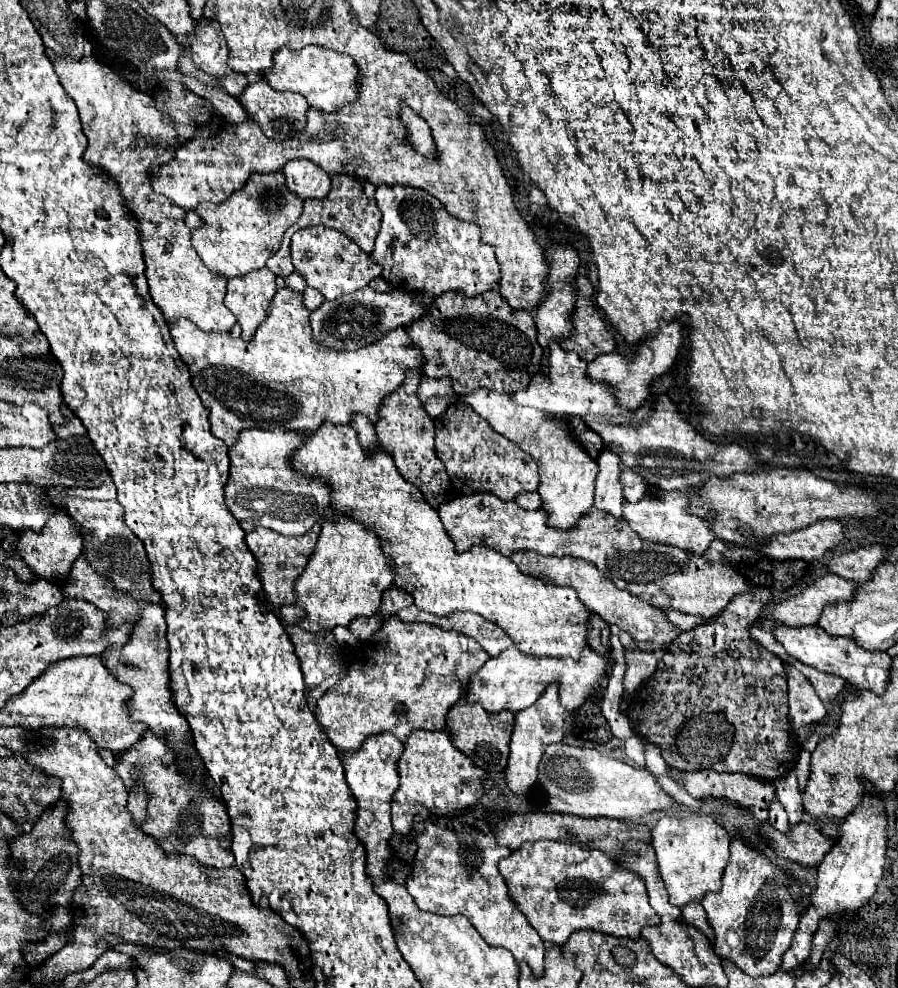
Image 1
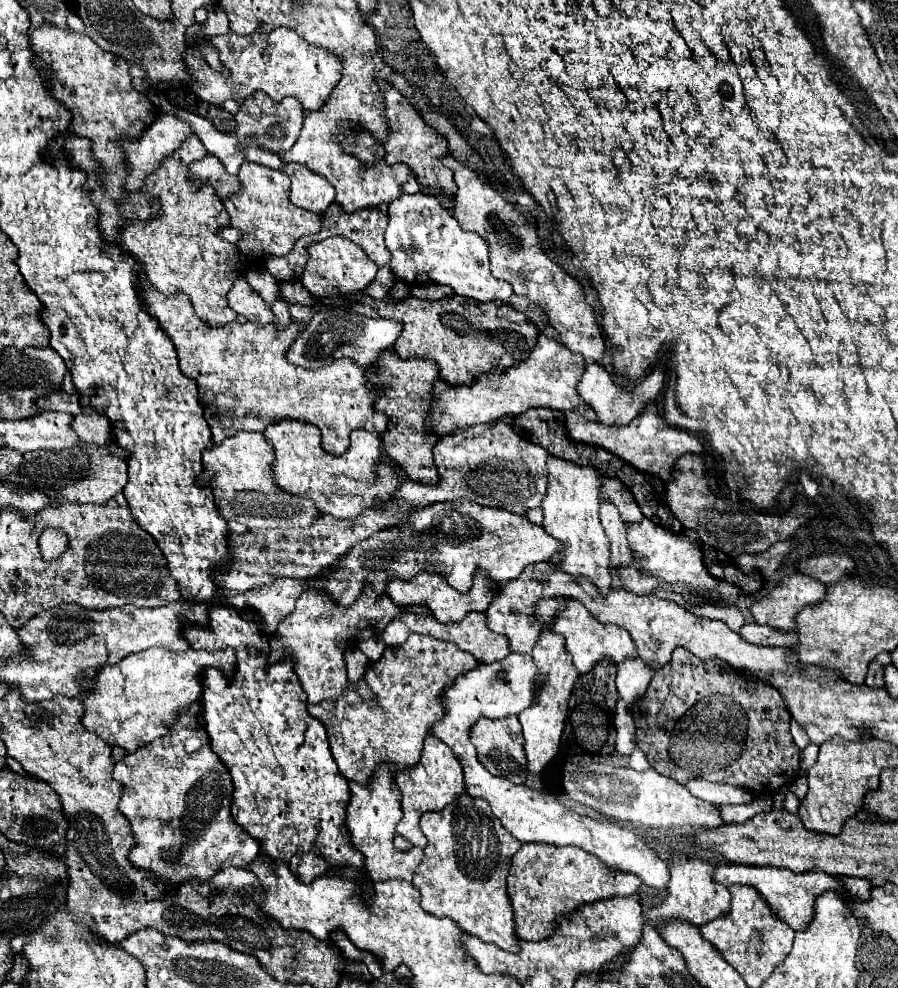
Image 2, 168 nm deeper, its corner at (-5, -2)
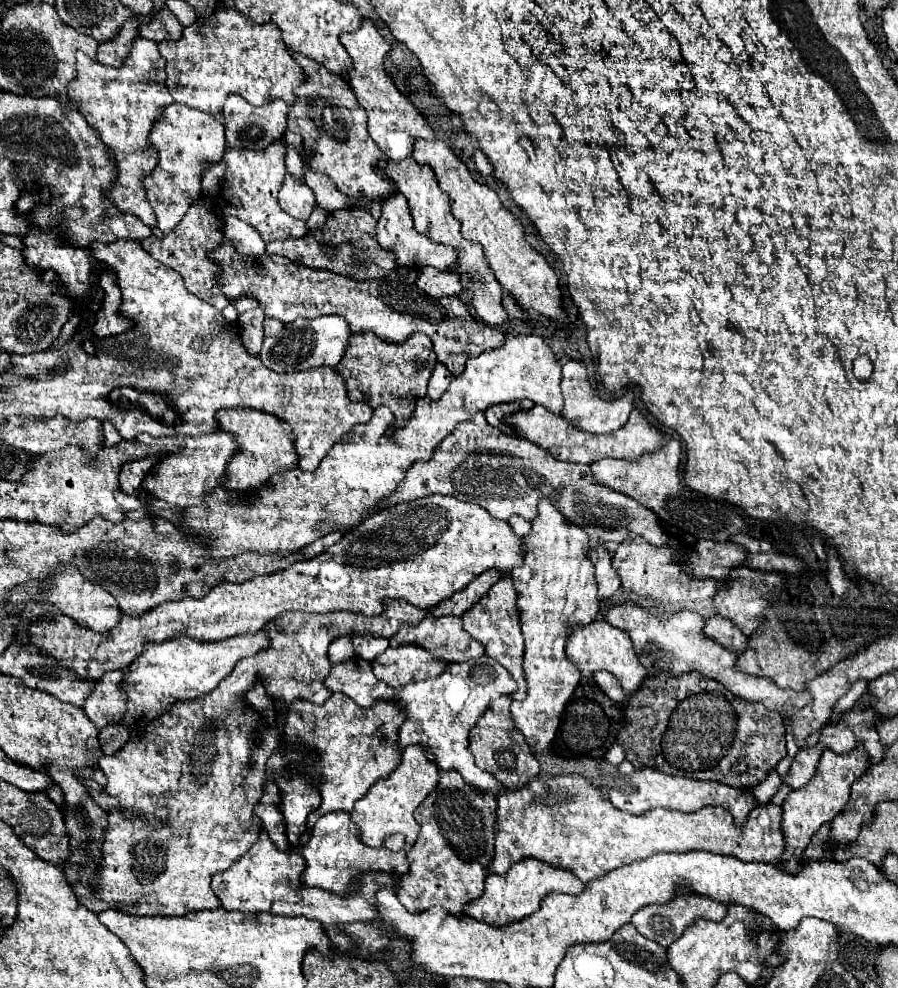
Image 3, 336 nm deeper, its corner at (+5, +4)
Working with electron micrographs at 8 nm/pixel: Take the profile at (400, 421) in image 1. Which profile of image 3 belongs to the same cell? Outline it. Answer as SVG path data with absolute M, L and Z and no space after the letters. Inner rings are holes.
M358 332L350 336L350 346L346 348L346 358L336 366L338 374L348 386L348 398L354 402L366 402L372 408L386 404L392 408L396 418L410 418L414 412L414 402L426 396L426 384L432 374L432 362L424 370L418 368L416 356L424 346L430 348L430 338L426 334L412 334L406 342L382 342L374 332Z

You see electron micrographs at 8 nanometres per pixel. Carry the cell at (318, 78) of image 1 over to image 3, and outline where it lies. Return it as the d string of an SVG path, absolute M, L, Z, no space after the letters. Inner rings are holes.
M218 8L214 14L198 18L184 28L178 42L166 40L158 48L166 58L166 86L172 98L206 114L218 114L230 94L238 94L254 106L274 98L294 104L294 90L306 80L298 62L286 52L278 26L256 24L234 8Z

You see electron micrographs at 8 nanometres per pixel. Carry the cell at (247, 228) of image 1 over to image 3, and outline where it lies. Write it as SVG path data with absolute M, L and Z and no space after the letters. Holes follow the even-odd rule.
M278 138L266 150L234 150L228 148L224 154L226 174L222 184L222 210L224 214L232 214L236 218L246 218L266 242L272 240L288 240L288 238L302 238L306 236L306 222L296 220L280 210L276 194L278 194L284 178L286 178L286 164L284 164L284 142Z

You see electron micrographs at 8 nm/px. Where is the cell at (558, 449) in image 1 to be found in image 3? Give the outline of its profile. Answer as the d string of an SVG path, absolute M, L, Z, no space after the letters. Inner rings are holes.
M542 498L538 506L538 516L532 522L532 530L528 536L522 538L520 544L524 552L524 560L520 566L516 566L510 572L510 578L514 580L516 588L516 606L520 614L520 628L526 640L526 650L524 650L524 674L528 682L528 696L522 702L512 702L512 718L516 722L516 728L524 734L530 750L542 752L548 748L548 744L554 740L562 710L570 696L574 694L578 682L580 682L580 670L572 664L572 660L566 656L566 642L568 636L572 634L572 626L586 626L598 618L600 604L596 598L596 582L594 582L594 566L590 558L586 556L588 550L588 536L582 528L568 524L558 508L554 506L554 500Z

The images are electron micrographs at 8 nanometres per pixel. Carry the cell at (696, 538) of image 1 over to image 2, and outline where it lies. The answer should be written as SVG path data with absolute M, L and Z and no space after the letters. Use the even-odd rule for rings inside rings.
M642 518L642 522L628 524L628 542L632 548L632 556L644 556L646 564L642 566L644 572L662 578L666 582L684 582L690 588L702 588L712 590L716 586L716 580L708 574L704 562L702 562L702 540L698 532L684 530L680 534L670 532L658 524L652 524L652 520Z

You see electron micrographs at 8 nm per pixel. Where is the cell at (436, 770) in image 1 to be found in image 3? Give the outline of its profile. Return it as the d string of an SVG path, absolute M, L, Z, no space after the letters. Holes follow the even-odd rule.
M408 746L402 752L400 766L388 778L378 780L366 792L366 796L362 796L354 804L354 808L350 812L352 822L356 824L362 842L370 848L380 848L380 846L384 846L384 838L388 834L400 832L400 834L404 834L404 850L408 852L420 832L420 826L414 820L414 810L436 788L436 784L438 784L438 766L426 758L426 750L422 746Z

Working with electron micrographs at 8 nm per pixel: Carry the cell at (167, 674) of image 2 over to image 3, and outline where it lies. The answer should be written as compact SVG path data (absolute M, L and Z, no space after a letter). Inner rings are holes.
M260 630L258 634L224 638L218 642L172 638L168 642L146 644L144 652L128 666L128 676L124 684L128 692L128 710L122 718L122 724L134 730L164 714L178 700L194 700L212 692L226 676L230 676L238 660L254 656L268 646L270 638L268 634L264 634L264 630Z

